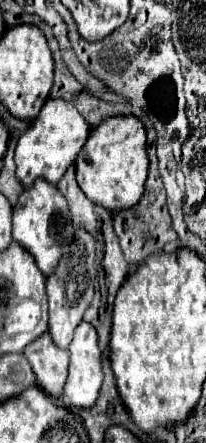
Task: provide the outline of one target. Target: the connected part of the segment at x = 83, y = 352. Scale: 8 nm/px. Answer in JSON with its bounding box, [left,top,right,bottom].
[64,322,102,408]

